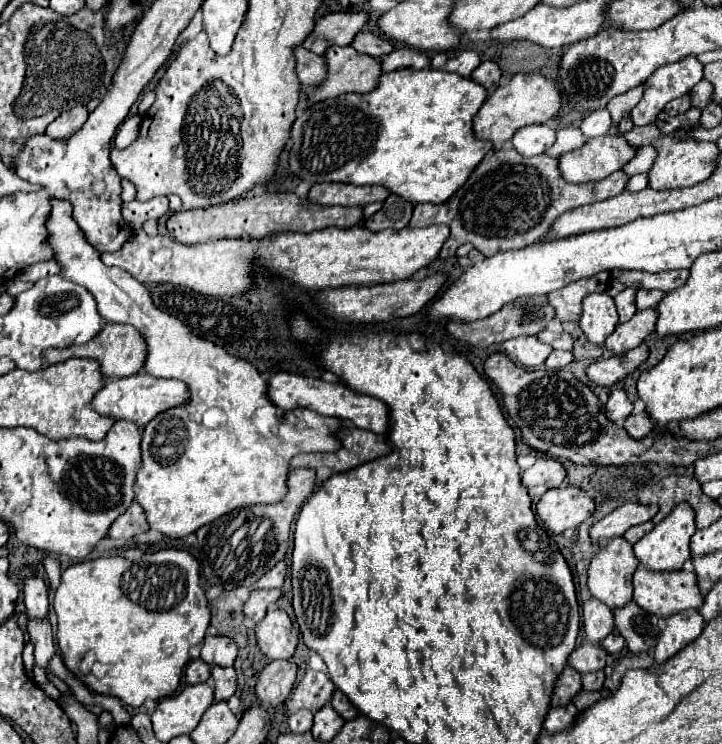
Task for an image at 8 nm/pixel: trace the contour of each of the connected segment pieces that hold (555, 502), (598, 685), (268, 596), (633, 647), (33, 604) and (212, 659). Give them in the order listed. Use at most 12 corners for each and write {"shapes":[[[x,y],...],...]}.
{"shapes":[[[579,487],[549,489],[535,505],[555,535],[595,511]],[[605,673],[583,675],[585,691],[601,691]],[[255,589],[243,611],[257,623],[269,605],[281,597],[281,589]],[[637,603],[615,609],[629,653],[653,653],[659,619]],[[39,577],[25,579],[29,617],[49,619],[47,585]],[[225,635],[205,637],[201,659],[231,667],[237,645]]]}

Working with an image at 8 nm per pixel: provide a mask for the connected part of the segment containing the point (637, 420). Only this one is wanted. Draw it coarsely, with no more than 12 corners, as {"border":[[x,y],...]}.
{"border":[[645,413],[625,419],[625,431],[633,439],[651,433],[653,423]]}

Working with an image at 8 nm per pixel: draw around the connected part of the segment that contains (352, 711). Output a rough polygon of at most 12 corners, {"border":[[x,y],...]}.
{"border":[[339,689],[333,693],[331,705],[345,721],[359,711]]}

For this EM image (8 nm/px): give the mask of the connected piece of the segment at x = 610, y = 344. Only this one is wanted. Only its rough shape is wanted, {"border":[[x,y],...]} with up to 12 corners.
{"border":[[655,309],[617,325],[603,347],[623,355],[655,331]]}

